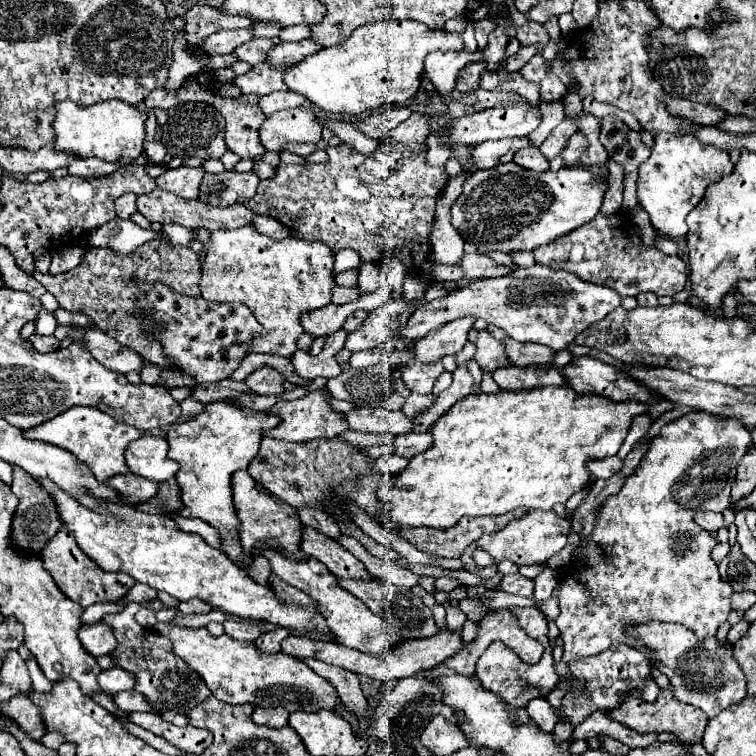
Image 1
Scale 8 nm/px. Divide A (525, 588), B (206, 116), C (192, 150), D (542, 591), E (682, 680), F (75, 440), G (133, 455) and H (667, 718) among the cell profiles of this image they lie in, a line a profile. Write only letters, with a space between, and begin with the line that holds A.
A
B C
D
E
F
G
H

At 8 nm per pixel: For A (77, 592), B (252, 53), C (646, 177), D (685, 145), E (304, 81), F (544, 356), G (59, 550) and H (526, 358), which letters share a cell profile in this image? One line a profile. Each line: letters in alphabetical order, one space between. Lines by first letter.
A G
B
C D
E
F H

